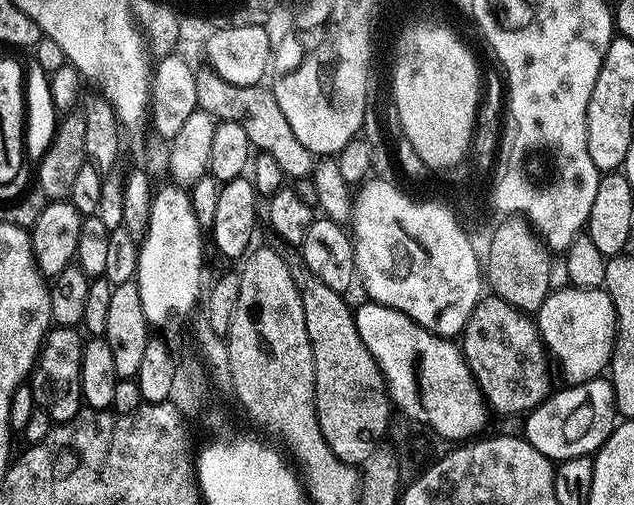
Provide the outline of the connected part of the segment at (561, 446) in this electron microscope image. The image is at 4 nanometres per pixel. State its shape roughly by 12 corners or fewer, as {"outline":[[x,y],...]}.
{"outline":[[610,378],[556,390],[526,416],[552,461],[591,455],[617,426]]}

